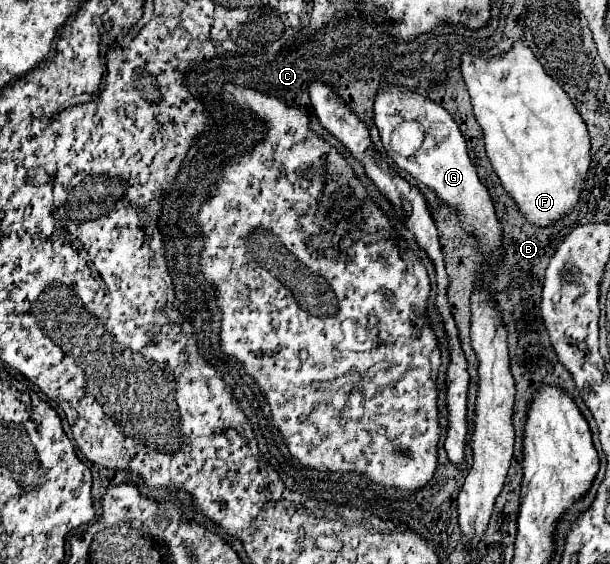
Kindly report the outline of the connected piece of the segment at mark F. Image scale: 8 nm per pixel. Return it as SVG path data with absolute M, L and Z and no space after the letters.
M520 41L496 59L462 55L460 71L484 133L486 155L506 193L530 225L544 229L562 221L576 207L590 169L588 129L570 97Z

